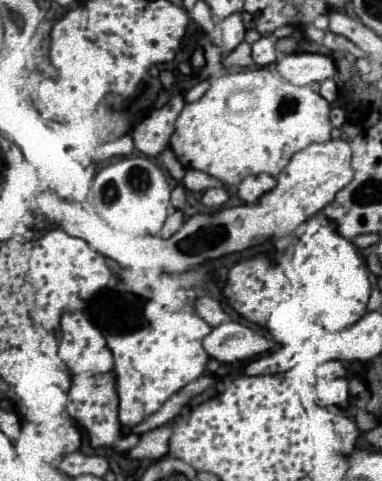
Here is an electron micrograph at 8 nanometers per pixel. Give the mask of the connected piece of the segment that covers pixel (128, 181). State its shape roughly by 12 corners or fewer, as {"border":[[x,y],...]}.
{"border":[[152,159],[96,173],[92,205],[110,227],[158,235],[172,209]]}

